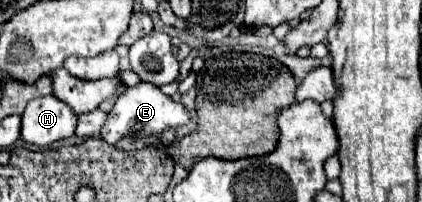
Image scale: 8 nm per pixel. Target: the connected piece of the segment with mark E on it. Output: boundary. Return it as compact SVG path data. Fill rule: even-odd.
M140 82L140 84L132 86L132 88L126 88L126 92L116 98L116 104L114 104L112 112L108 114L106 126L102 128L102 138L108 144L118 144L120 140L134 138L138 134L158 136L166 128L178 128L182 124L188 124L190 120L192 120L190 110L184 104L174 102L170 96L162 94L162 90L158 86Z

